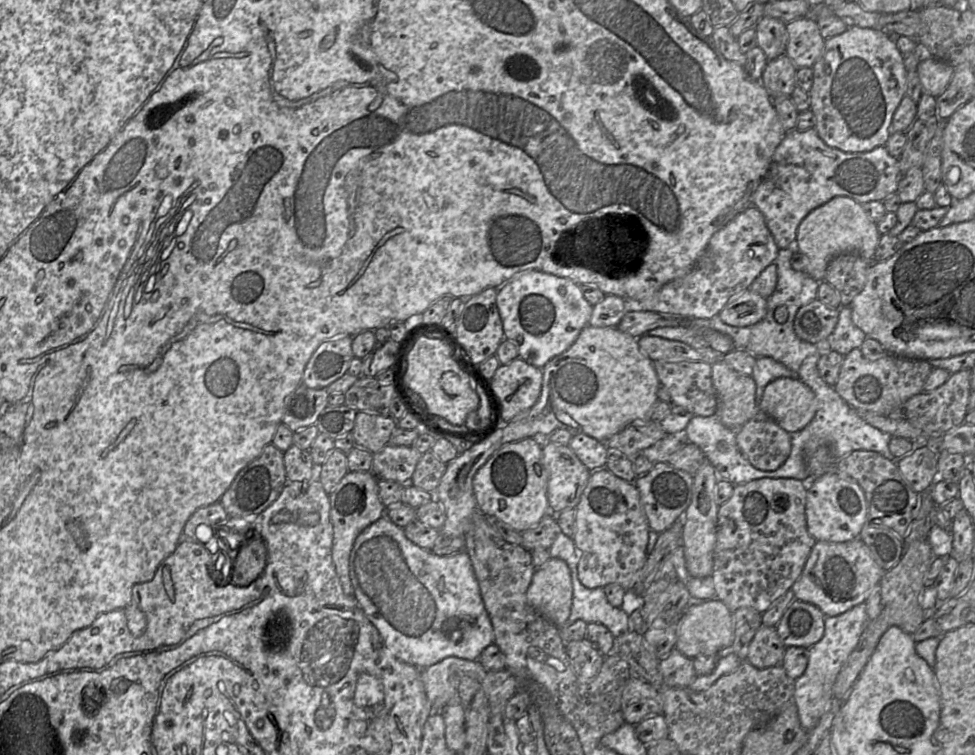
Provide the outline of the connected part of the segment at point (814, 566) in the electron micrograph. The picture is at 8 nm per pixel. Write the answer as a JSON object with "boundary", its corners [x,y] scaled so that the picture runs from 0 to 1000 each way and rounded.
{"boundary":[[[881,711],[869,718],[838,717],[811,781],[816,795],[838,803],[846,816],[858,816],[887,797],[908,759]]]}

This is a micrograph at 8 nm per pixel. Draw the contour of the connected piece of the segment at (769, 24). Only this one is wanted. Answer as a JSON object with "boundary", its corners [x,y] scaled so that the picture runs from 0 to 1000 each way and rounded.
{"boundary":[[[783,21],[774,33],[774,40],[776,61],[782,65],[788,81],[805,70],[808,53],[806,30]]]}

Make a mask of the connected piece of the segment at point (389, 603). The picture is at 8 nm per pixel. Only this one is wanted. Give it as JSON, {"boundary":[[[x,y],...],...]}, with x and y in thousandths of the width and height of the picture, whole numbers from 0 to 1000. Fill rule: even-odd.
{"boundary":[[[394,682],[373,701],[365,713],[358,739],[358,763],[361,775],[361,788],[377,821],[388,834],[395,856],[409,874],[422,879],[430,886],[447,879],[457,870],[467,869],[477,874],[489,874],[494,862],[507,852],[507,836],[504,821],[497,807],[490,770],[487,764],[482,736],[479,731],[472,731],[466,735],[450,736],[429,725],[422,718],[414,706],[414,701],[404,694],[399,685]]]}

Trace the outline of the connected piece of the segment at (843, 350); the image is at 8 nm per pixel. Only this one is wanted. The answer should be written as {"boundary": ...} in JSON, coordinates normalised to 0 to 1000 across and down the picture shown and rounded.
{"boundary":[[[872,405],[861,408],[861,423],[849,452],[853,465],[867,472],[877,461],[881,461],[889,444],[874,425]]]}

